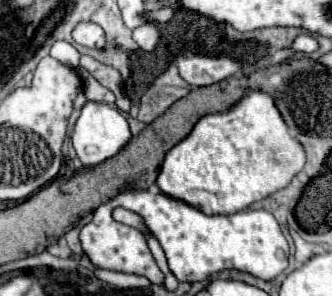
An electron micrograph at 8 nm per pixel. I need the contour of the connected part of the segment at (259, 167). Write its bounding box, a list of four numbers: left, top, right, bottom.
[156,89,306,215]

